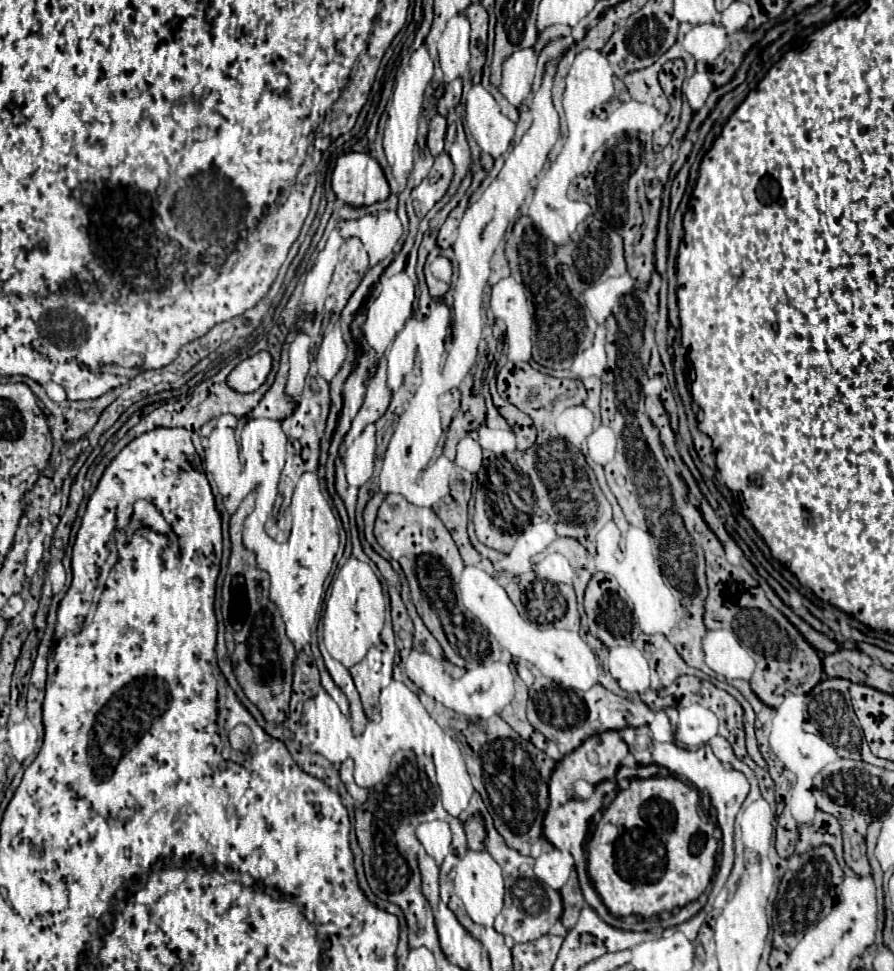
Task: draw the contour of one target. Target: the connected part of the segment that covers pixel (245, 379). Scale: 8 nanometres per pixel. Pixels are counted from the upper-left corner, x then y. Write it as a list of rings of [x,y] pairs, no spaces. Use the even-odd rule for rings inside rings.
[[[260,351],[260,353],[252,355],[252,357],[240,361],[230,371],[230,375],[226,377],[226,383],[228,383],[228,387],[232,387],[238,393],[252,393],[264,383],[270,369],[272,369],[270,353]]]

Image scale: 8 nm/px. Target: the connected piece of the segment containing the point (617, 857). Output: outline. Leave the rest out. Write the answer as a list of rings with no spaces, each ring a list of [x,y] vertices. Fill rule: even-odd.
[[[648,777],[648,779],[632,779],[630,781],[630,787],[624,789],[624,791],[618,791],[618,795],[614,797],[614,801],[608,805],[608,809],[602,813],[602,819],[600,823],[596,825],[596,831],[592,833],[586,849],[588,849],[588,875],[592,879],[592,885],[594,889],[598,891],[600,899],[604,901],[604,905],[608,907],[608,911],[612,911],[612,915],[616,917],[626,917],[626,915],[632,915],[632,913],[640,913],[642,917],[652,917],[652,915],[658,915],[658,913],[664,913],[664,911],[674,911],[674,909],[680,909],[684,905],[688,905],[690,901],[696,901],[702,891],[708,887],[710,879],[712,879],[712,873],[714,873],[714,855],[716,855],[716,849],[718,849],[718,843],[714,839],[714,825],[708,825],[708,823],[702,823],[700,815],[698,815],[698,805],[700,801],[700,795],[696,791],[696,787],[692,787],[690,783],[678,779],[678,777]],[[612,825],[614,827],[614,837],[606,839],[604,837],[604,829]]]

